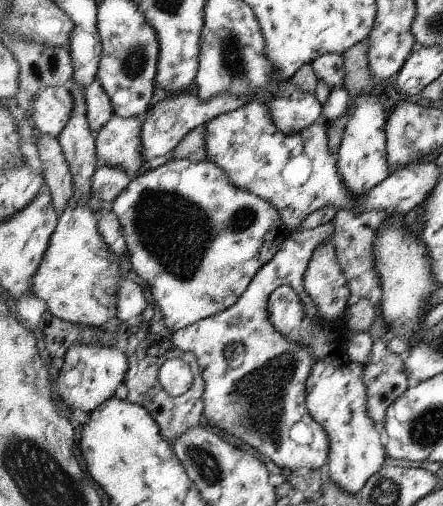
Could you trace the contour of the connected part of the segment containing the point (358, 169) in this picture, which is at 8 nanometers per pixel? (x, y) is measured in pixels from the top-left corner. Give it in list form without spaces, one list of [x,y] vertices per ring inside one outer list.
[[[370,91],[357,96],[339,147],[337,161],[341,177],[348,186],[349,192],[353,192],[353,196],[357,196],[357,200],[389,177],[386,128],[390,116],[380,103],[379,95],[379,91]]]

